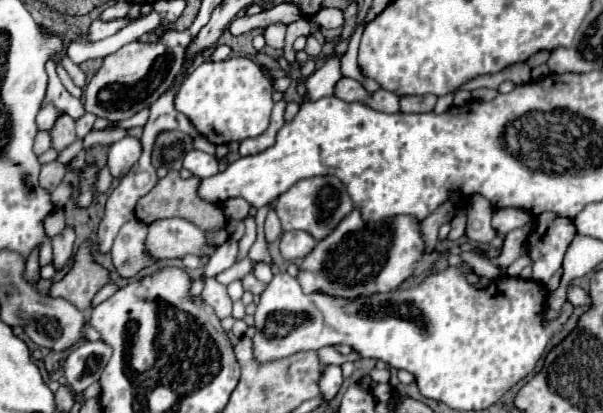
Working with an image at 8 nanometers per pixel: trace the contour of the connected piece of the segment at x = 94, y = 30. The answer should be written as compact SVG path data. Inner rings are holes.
M128 16L114 18L114 20L108 20L108 22L94 20L92 26L90 26L90 30L88 30L88 34L82 36L82 38L78 38L78 42L98 42L98 40L104 40L108 36L114 36L122 28L126 28L130 22L134 22L134 20L130 20Z

